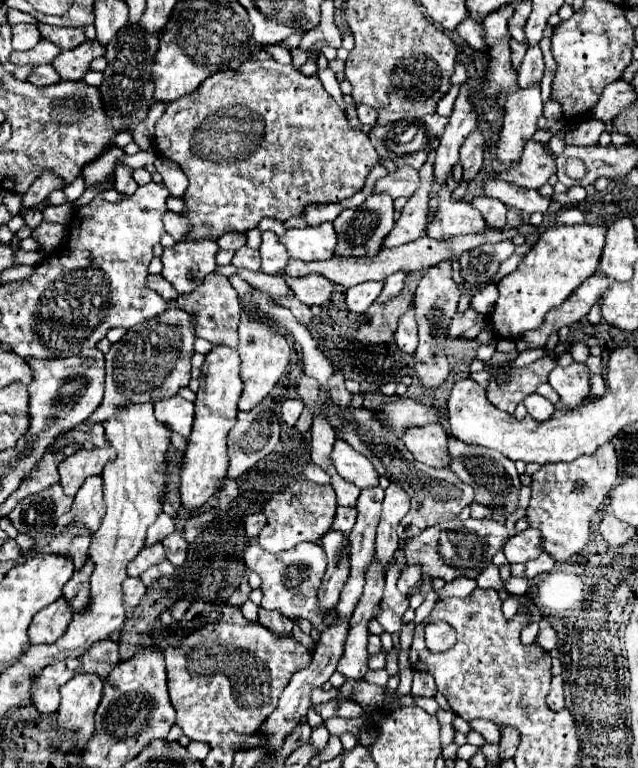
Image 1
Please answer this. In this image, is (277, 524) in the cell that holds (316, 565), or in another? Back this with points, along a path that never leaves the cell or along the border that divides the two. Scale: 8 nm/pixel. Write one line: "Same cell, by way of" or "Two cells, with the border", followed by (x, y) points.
Two cells, with the border (265, 551), (267, 551), (268, 553), (278, 554), (290, 550), (292, 549), (292, 547), (296, 547), (296, 545), (299, 545), (303, 542), (320, 542)

